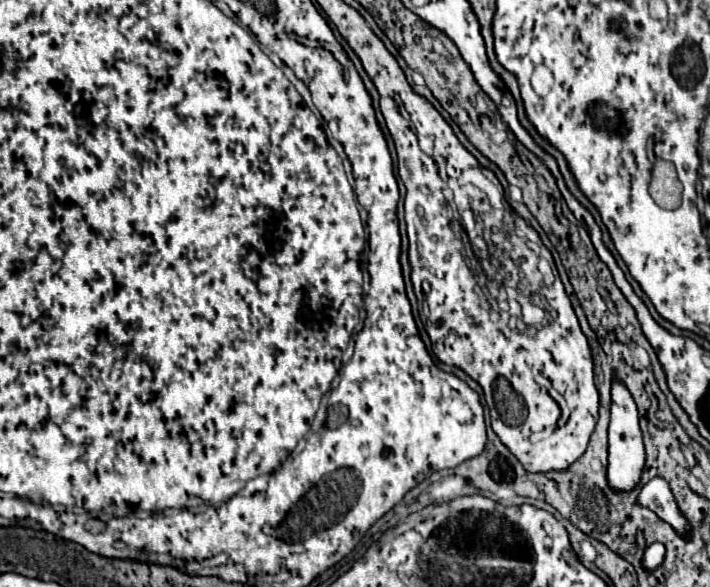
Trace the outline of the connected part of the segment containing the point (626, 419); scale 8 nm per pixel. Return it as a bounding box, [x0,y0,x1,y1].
[606,381,644,493]

